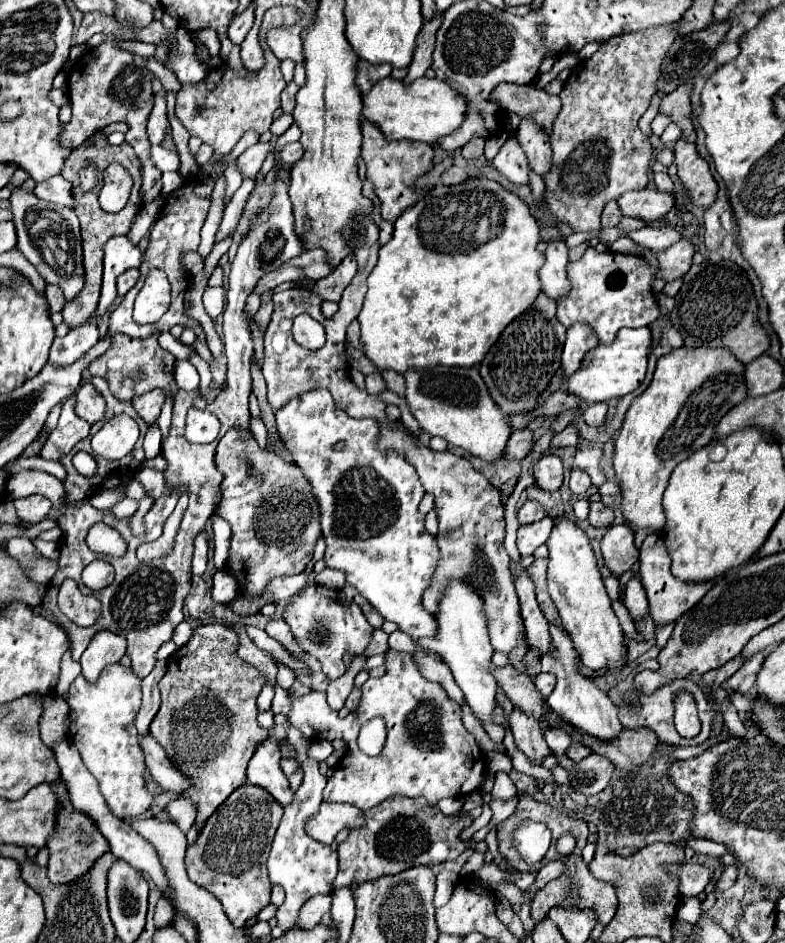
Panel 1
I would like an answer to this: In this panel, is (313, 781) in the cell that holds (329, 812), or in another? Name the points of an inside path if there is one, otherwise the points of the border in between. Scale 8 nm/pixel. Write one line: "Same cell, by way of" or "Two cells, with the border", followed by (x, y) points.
Two cells, with the border (323, 802), (321, 802), (317, 813), (313, 814), (313, 817), (310, 817), (305, 822), (305, 832), (313, 840), (330, 845)

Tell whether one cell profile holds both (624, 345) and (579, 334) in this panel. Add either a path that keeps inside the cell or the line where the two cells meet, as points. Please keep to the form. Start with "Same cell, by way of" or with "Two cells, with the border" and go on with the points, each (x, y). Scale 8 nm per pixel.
Two cells, with the border (565, 378), (577, 373), (583, 365), (585, 356), (599, 344)

